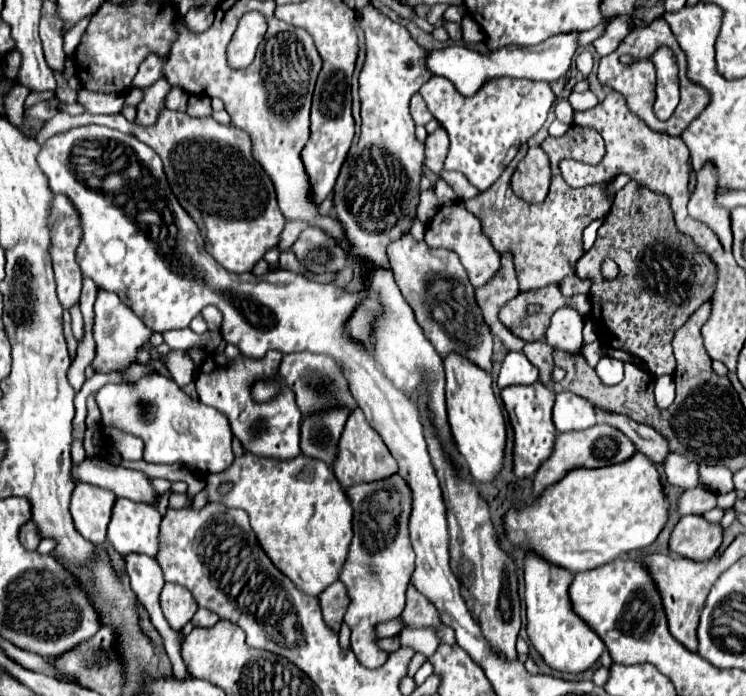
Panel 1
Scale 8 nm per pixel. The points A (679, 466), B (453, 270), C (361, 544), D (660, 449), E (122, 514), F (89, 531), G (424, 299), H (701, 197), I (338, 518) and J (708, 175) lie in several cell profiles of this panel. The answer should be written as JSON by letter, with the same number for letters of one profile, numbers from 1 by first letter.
{"A":1,"B":2,"C":3,"D":4,"E":5,"F":6,"G":2,"H":7,"I":8,"J":7}

